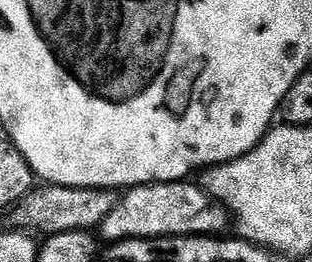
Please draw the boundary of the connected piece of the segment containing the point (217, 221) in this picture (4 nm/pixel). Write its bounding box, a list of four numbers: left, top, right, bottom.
[99,180,230,244]

